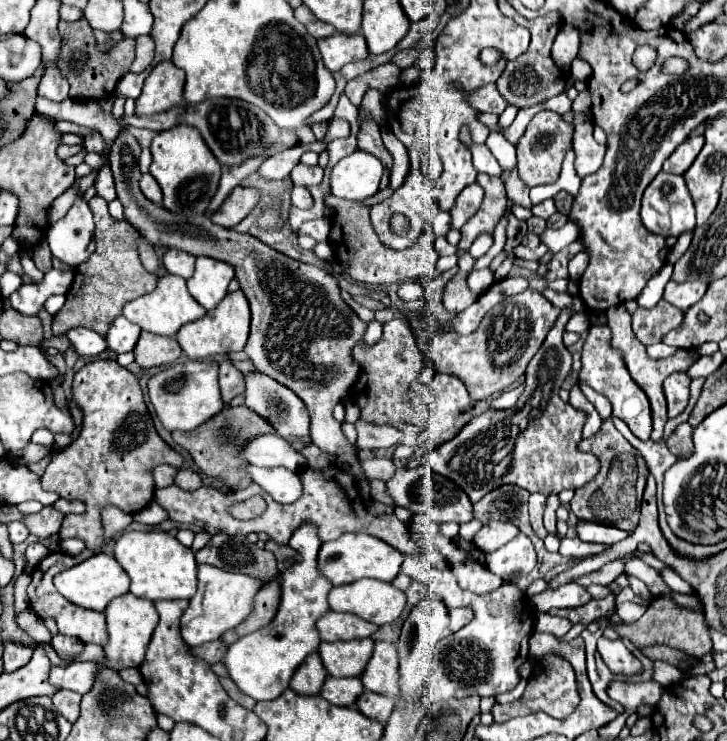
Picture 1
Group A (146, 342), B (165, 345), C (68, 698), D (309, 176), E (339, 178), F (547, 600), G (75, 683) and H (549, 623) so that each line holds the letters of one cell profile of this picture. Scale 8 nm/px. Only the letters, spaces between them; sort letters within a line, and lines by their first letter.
A B
C
D
E
F
G
H

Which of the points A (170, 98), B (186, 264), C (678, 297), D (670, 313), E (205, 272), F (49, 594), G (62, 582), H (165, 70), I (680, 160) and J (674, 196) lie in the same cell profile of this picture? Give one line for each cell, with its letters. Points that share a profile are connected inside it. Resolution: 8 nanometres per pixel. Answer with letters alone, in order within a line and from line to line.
A H
B
C
D
E
F
G
I
J

